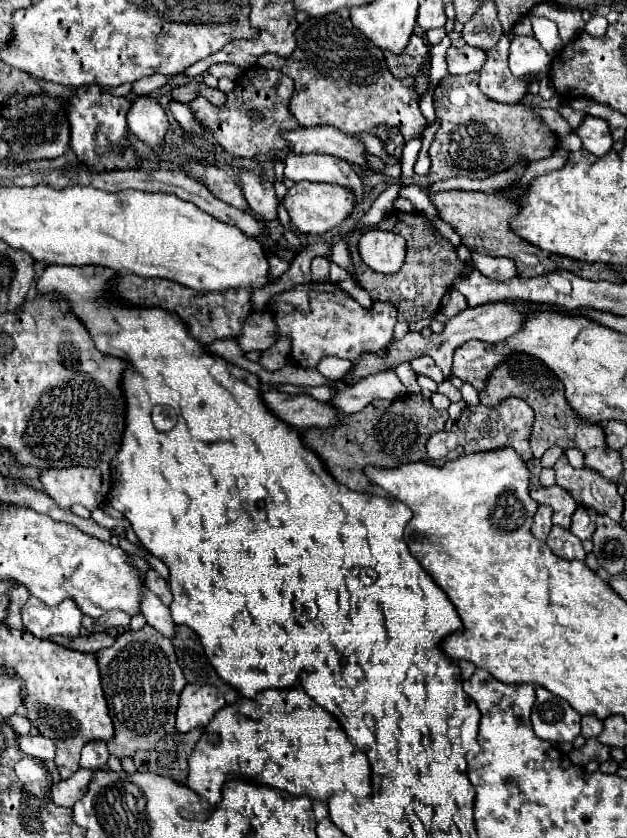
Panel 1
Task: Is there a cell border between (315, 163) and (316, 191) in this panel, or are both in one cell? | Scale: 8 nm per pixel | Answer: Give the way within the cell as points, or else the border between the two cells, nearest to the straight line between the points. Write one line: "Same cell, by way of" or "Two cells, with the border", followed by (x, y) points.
Two cells, with the border (295, 183), (301, 181), (327, 182), (328, 184), (339, 184), (340, 186), (351, 188), (355, 192), (355, 195), (357, 196), (358, 204)

